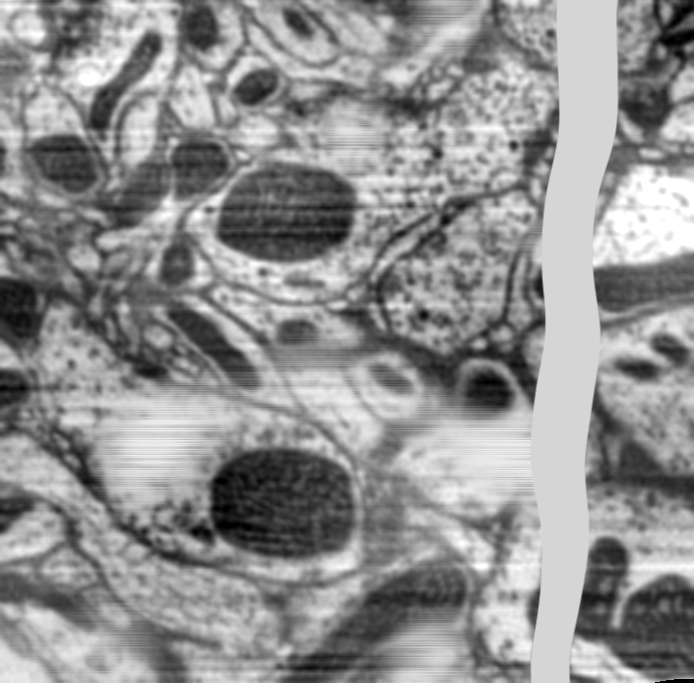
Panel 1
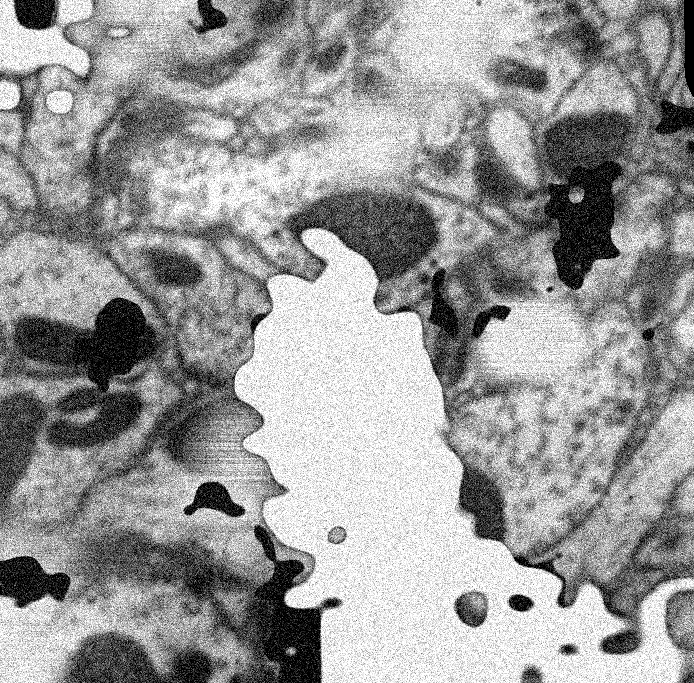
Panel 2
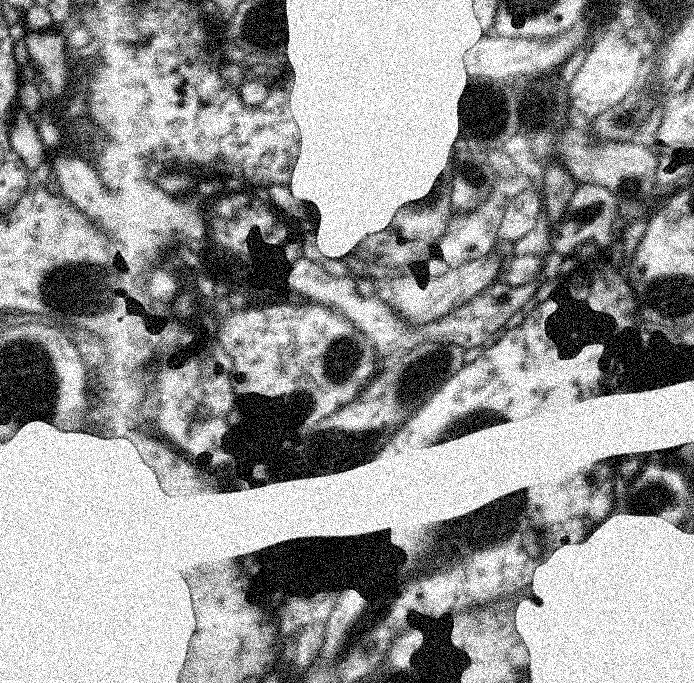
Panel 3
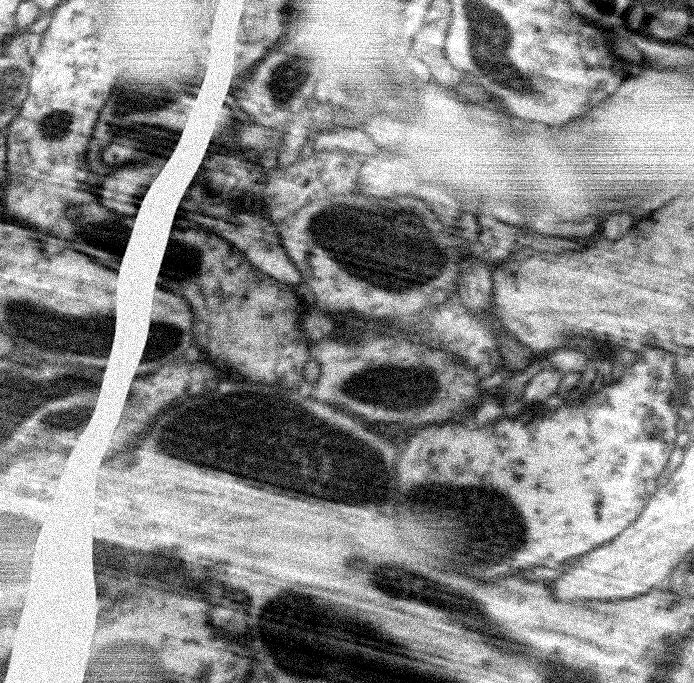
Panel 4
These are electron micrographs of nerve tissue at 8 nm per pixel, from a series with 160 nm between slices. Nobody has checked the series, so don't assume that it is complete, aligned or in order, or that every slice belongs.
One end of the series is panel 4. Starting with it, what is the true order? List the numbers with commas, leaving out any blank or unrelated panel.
4, 2, 1, 3

